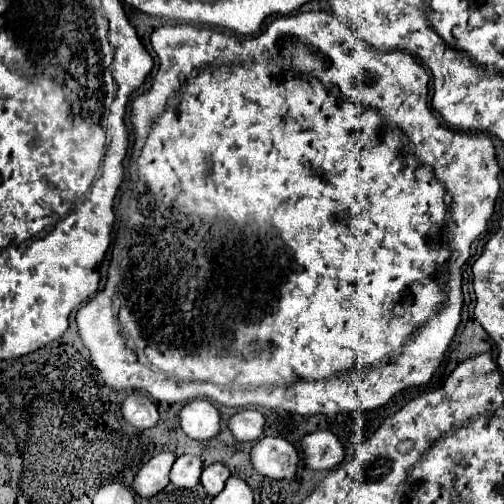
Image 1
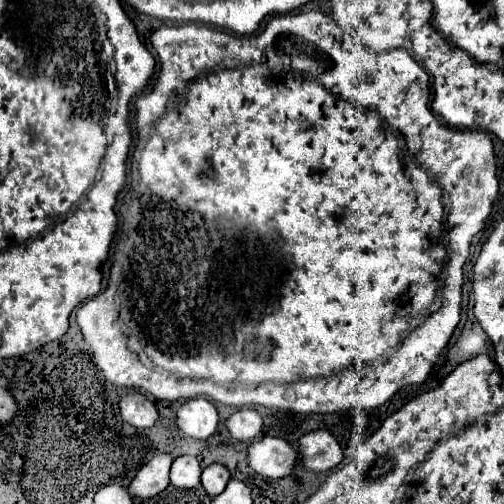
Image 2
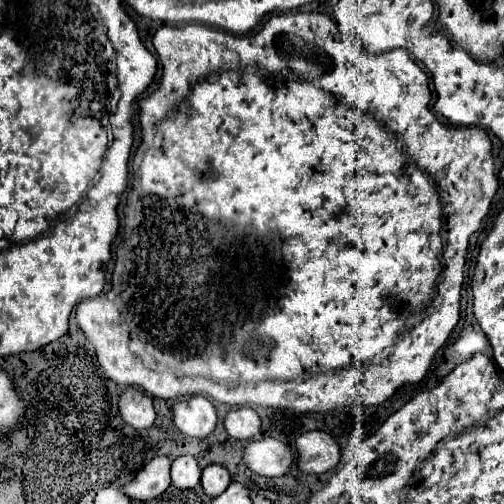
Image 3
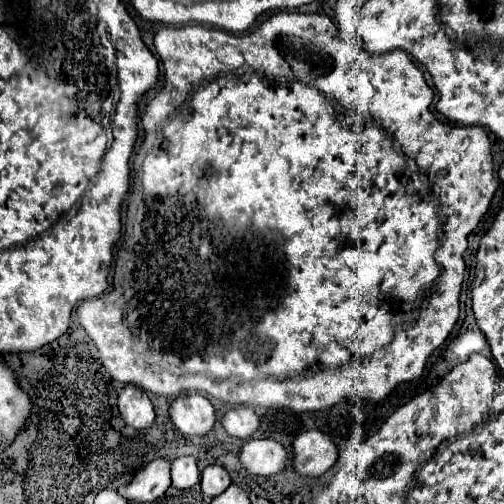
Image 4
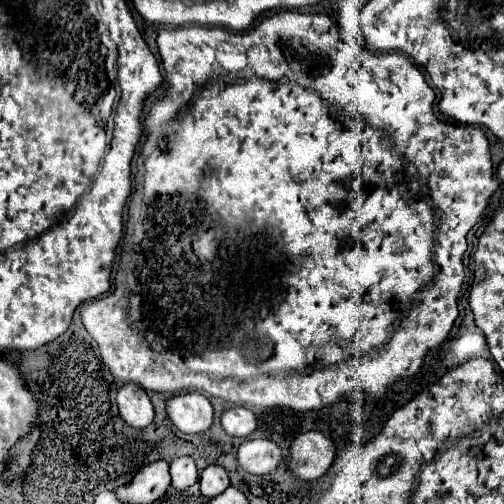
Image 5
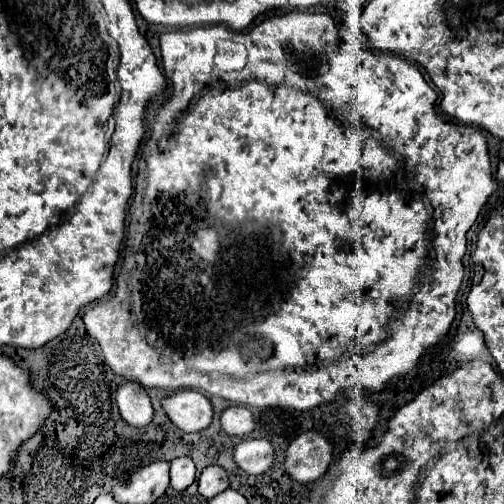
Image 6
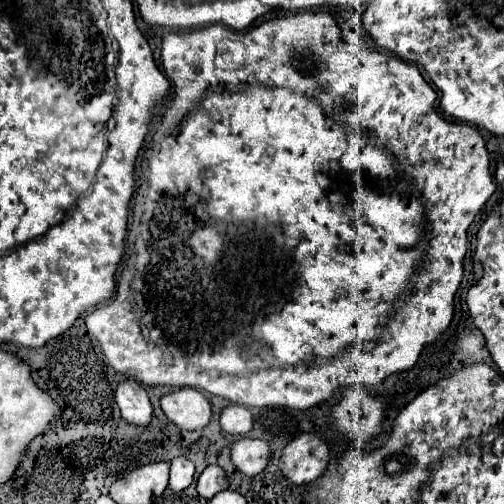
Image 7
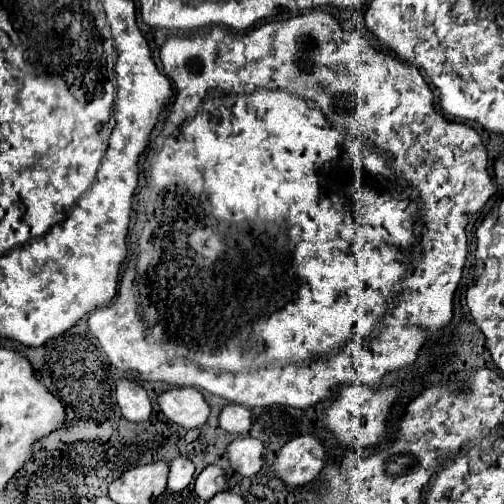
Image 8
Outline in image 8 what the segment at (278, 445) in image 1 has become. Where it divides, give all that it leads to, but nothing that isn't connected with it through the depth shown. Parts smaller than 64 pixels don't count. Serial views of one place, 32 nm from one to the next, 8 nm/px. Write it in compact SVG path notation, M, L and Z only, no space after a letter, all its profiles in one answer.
M236 438L228 446L228 460L236 472L242 476L254 476L266 464L266 446L256 438Z

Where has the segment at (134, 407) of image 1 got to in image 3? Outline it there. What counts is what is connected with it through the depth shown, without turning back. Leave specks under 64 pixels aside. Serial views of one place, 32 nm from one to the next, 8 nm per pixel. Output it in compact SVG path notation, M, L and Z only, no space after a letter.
M126 388L124 394L120 396L118 408L122 420L134 428L150 428L156 420L152 398L138 388Z

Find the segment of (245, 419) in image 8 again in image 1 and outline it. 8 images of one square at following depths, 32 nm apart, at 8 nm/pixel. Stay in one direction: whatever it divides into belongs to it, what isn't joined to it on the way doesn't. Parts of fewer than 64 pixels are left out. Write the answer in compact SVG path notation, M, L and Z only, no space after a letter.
M246 408L230 418L228 428L232 430L234 438L240 442L254 442L262 436L264 430L264 416L256 408Z

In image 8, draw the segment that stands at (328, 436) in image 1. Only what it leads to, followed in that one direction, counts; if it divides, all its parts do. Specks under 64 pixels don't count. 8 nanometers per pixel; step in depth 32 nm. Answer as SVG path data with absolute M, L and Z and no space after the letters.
M302 434L286 442L278 452L276 474L290 486L302 486L322 472L326 460L324 444L312 434Z

